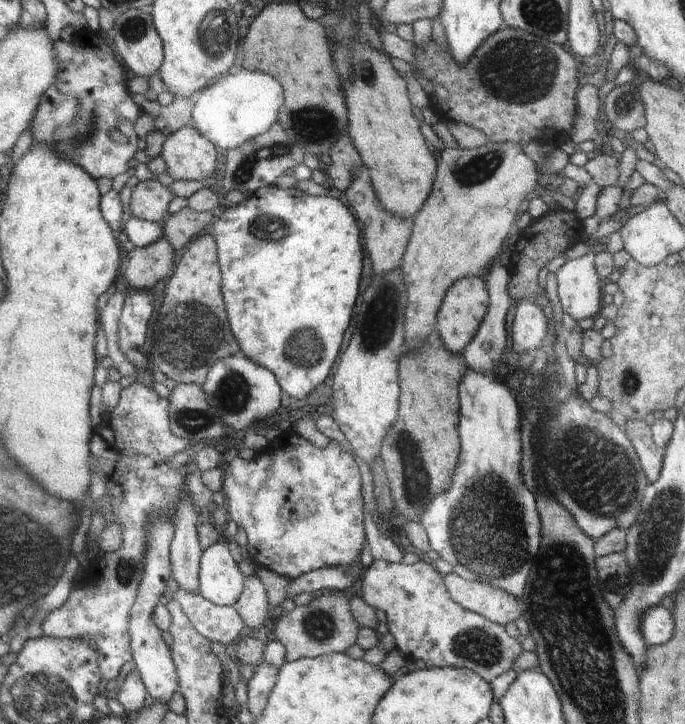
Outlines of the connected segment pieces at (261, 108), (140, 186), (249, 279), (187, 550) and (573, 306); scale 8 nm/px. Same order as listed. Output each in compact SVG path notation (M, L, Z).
M250 70L226 74L211 84L210 88L202 88L191 96L195 104L192 111L194 128L217 144L220 150L228 152L228 148L236 148L252 136L264 134L269 130L272 122L276 120L282 96L282 86L268 74Z
M154 179L136 183L132 188L128 208L132 217L153 223L164 223L172 190Z
M274 184L254 191L254 194L251 193L238 204L227 204L227 209L216 220L212 230L211 235L218 245L218 262L222 268L222 296L226 314L230 328L234 328L234 336L238 336L238 344L242 344L241 351L250 360L270 369L286 394L301 399L308 396L308 392L312 392L318 384L322 384L328 378L332 364L340 352L344 330L352 320L352 306L356 304L360 292L358 286L360 286L360 270L362 270L362 246L360 246L360 230L354 216L338 198L330 198L327 195L307 195L298 188L282 189Z
M182 498L175 512L177 530L170 546L172 577L180 589L191 593L199 592L199 562L203 553L197 533L197 516L195 506Z
M588 249L587 253L574 260L569 259L558 272L557 276L557 293L559 296L560 308L562 313L569 314L578 325L592 325L594 314L600 312L600 282L594 270L596 256L594 249Z

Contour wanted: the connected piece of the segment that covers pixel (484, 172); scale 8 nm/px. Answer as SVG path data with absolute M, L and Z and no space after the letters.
M488 140L478 148L445 148L440 152L441 164L438 167L437 180L427 202L412 218L412 238L409 239L408 250L404 254L406 260L402 264L406 290L410 292L408 306L405 308L405 344L408 348L421 347L424 340L436 329L437 312L450 286L460 278L476 277L476 274L490 266L492 258L496 258L496 254L500 252L504 238L508 236L508 230L518 216L518 206L524 198L528 198L528 194L534 192L534 186L538 182L538 170L532 159L526 155L525 148L522 143Z

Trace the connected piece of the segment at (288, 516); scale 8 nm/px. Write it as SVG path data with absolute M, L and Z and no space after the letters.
M289 430L288 432L290 434L284 432L284 436L276 438L274 442L270 440L270 444L268 444L270 450L264 450L266 445L264 447L260 446L262 450L259 450L253 459L246 461L236 454L225 459L223 464L223 490L219 497L228 498L230 518L236 522L238 527L244 528L244 532L246 532L248 538L247 554L258 567L267 568L272 572L276 572L276 574L292 580L310 571L317 571L322 567L344 567L345 569L349 569L353 567L354 560L360 556L360 550L362 550L364 540L366 540L366 534L364 534L364 516L362 516L362 510L364 510L362 484L360 484L362 480L360 480L358 464L352 458L352 454L344 452L340 448L340 444L336 441L331 440L326 448L320 449L293 430Z

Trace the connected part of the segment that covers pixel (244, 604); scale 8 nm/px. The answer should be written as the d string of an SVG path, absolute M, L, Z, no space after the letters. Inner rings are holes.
M253 576L248 578L246 588L242 591L241 598L233 607L239 612L244 628L252 631L256 626L262 626L268 618L268 600L260 579Z

